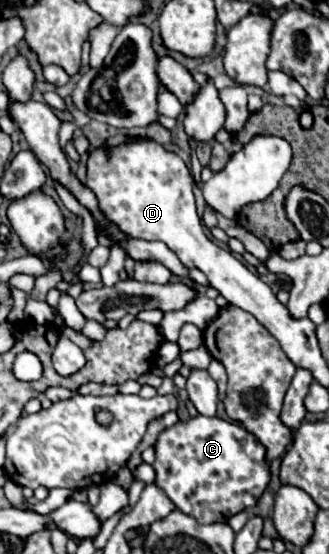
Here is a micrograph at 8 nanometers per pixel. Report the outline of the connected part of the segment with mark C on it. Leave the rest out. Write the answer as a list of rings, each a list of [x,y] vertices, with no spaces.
[[[196,415],[188,421],[178,421],[158,435],[154,451],[156,459],[152,467],[156,471],[156,485],[168,495],[168,499],[172,499],[178,511],[200,519],[200,523],[220,523],[228,521],[240,511],[252,511],[272,477],[264,445],[250,431],[244,431],[244,427],[240,427],[238,423],[218,417]]]

